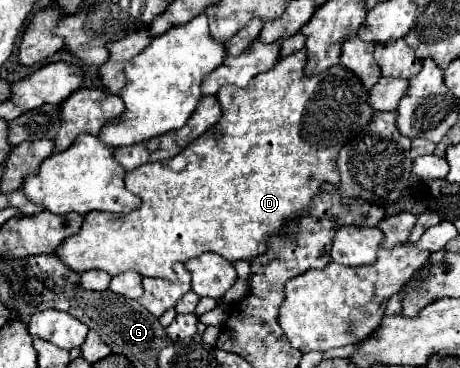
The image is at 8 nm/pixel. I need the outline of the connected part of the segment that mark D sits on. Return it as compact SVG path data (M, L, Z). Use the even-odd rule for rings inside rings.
M306 50L294 52L286 58L280 58L272 70L258 74L252 78L252 82L248 84L248 88L238 88L238 86L222 86L216 94L220 106L222 106L222 118L202 136L198 136L192 144L188 144L178 156L162 160L162 162L146 162L140 168L134 168L130 172L126 172L126 182L128 182L128 190L136 196L142 198L142 206L130 214L108 214L108 212L90 212L84 218L84 224L80 228L78 234L70 236L68 240L64 240L62 248L56 250L56 256L60 256L60 260L64 264L68 264L72 270L76 272L86 272L92 268L98 270L106 270L110 276L122 274L126 270L134 270L140 276L152 276L152 278L166 278L166 280L174 280L174 270L172 266L176 262L188 262L190 258L196 258L204 252L216 252L220 256L224 256L228 262L236 262L236 260L252 260L260 254L266 252L266 244L268 244L268 236L272 234L280 234L284 224L288 220L292 220L298 210L302 212L304 208L310 206L310 202L322 192L322 184L330 182L334 186L340 184L340 174L336 168L336 156L340 152L340 144L344 140L348 140L348 136L352 136L354 132L362 132L372 116L374 116L374 108L368 104L368 88L362 84L362 80L352 74L350 70L342 68L342 66L332 66L328 70L324 70L322 74L314 74L314 76L306 76L302 70L306 68Z

